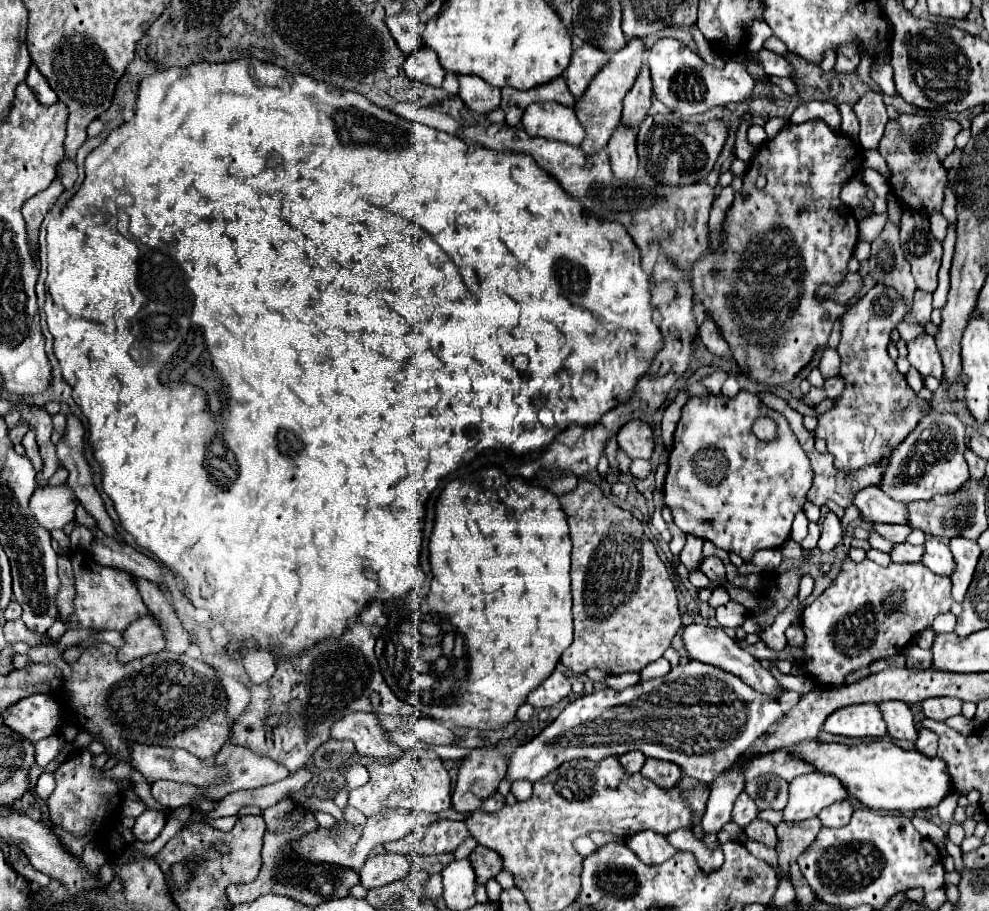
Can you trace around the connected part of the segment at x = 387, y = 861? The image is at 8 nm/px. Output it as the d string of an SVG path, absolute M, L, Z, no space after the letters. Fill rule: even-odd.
M384 853L370 857L368 863L364 863L364 867L358 871L358 875L360 875L360 883L366 889L372 889L394 883L406 877L408 871L410 871L410 861L406 855Z

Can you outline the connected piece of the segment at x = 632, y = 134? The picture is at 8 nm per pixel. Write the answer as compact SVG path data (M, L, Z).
M618 125L608 141L608 155L612 173L618 179L634 179L638 169L636 131L628 131L628 127Z

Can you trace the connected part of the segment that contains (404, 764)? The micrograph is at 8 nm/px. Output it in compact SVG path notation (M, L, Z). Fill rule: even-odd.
M408 749L404 751L404 757L390 765L380 765L376 761L368 763L368 773L370 781L348 793L348 805L364 813L366 817L372 817L380 811L404 807L411 811L444 811L452 805L450 773L444 769L442 761L428 749Z

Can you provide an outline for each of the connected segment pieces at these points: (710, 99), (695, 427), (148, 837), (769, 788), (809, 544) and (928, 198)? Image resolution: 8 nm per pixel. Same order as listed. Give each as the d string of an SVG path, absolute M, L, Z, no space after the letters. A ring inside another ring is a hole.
M658 39L648 53L648 65L654 83L654 97L662 101L672 113L682 117L704 113L714 105L744 101L754 89L754 79L742 63L730 61L724 67L712 67L678 39Z
M746 391L736 397L692 397L682 407L682 417L674 433L674 447L668 457L668 473L664 483L664 503L672 509L674 523L688 535L712 541L724 551L740 555L746 563L760 549L780 549L788 537L794 515L802 511L806 493L812 487L810 459L802 451L788 421L778 413L778 439L764 443L752 433L752 423L760 415L768 415L768 407Z
M148 809L136 819L136 825L132 827L132 833L138 841L154 841L154 837L158 837L158 833L162 831L164 825L166 825L164 813Z
M760 775L760 779L752 779L746 783L746 793L756 799L758 809L776 809L782 811L788 803L788 783L778 775Z
M810 523L808 525L808 535L802 541L802 549L814 549L816 543L818 543L818 537L820 537L820 527L816 523Z
M900 115L898 121L888 121L886 131L880 139L878 151L880 155L886 159L890 173L892 173L892 189L894 195L898 199L898 203L904 209L912 209L912 211L922 211L922 213L932 213L934 209L942 207L944 201L944 187L946 187L946 169L940 165L938 159L950 155L954 151L954 137L960 131L960 123L952 121L952 119L944 119L944 117L926 117L926 115ZM904 189L908 189L908 197L904 197Z

